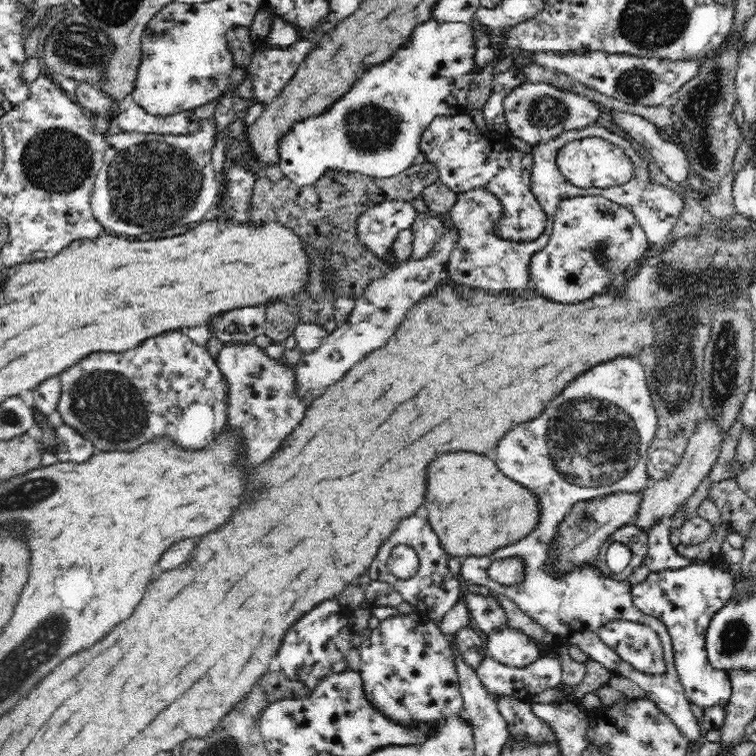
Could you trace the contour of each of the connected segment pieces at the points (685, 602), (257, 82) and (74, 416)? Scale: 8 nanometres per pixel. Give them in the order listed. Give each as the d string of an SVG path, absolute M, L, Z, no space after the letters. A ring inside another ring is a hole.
M721 553L712 558L707 563L690 563L686 567L677 569L662 569L661 571L651 571L647 579L636 586L631 586L631 595L634 606L647 616L659 618L665 624L667 632L671 636L671 648L673 649L675 672L678 673L679 684L683 686L683 692L688 702L698 704L703 708L706 706L724 707L731 697L729 674L710 664L706 650L706 630L712 618L730 600L734 593L734 575L726 567L719 567L724 564Z
M302 38L287 47L259 46L251 55L251 62L247 69L247 76L252 81L254 87L255 100L269 103L278 96L286 87L287 82L294 76L298 65L306 58L307 54L314 48L312 41Z
M172 330L158 334L152 338L146 338L141 346L126 350L122 353L93 353L90 357L76 362L59 374L61 382L61 395L58 402L58 412L64 423L74 427L78 433L84 435L93 444L96 451L126 451L134 450L134 446L140 446L142 442L150 442L154 436L172 436L178 438L182 446L206 446L224 427L227 426L228 411L228 383L226 383L222 371L218 368L216 359L212 358L204 346L199 346L186 335L184 330Z

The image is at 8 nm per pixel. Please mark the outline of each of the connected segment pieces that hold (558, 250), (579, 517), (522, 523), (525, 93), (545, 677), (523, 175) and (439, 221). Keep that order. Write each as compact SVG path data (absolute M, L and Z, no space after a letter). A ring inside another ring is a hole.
M578 195L563 200L554 213L553 230L546 246L531 254L529 275L531 286L546 298L558 298L558 302L578 302L578 298L592 298L604 292L616 276L626 273L626 268L636 262L648 250L648 239L636 217L622 205L598 195Z
M616 492L608 496L595 498L587 501L576 502L564 517L564 520L557 526L557 535L551 544L554 556L552 569L557 576L564 576L566 572L575 567L588 567L595 564L600 547L606 540L619 528L632 523L637 514L639 504L641 503L640 492Z
M474 452L442 454L430 464L430 490L426 492L430 525L450 556L466 558L488 554L518 542L537 526L538 498L524 485L504 476L494 458Z
M526 81L503 98L507 130L531 146L553 139L562 131L582 130L596 124L601 115L601 104L591 95L579 90L560 91L546 82Z
M552 654L539 655L539 658L524 667L515 667L496 661L490 657L484 657L482 662L475 668L475 673L482 681L483 688L492 696L505 696L506 698L517 698L528 703L536 694L556 688L561 681L562 669L558 658L552 657Z
M464 112L454 116L435 116L428 128L423 132L420 144L420 152L426 156L426 161L431 162L439 172L438 180L452 189L456 194L473 189L474 187L486 187L494 193L502 203L500 220L494 226L494 233L502 239L518 242L530 242L536 240L544 232L547 216L539 205L538 199L531 191L530 158L528 154L515 149L503 149L490 139L488 133L481 133L472 119L472 113Z
M419 212L410 228L414 238L412 256L408 260L424 258L444 234L447 223L445 217Z

